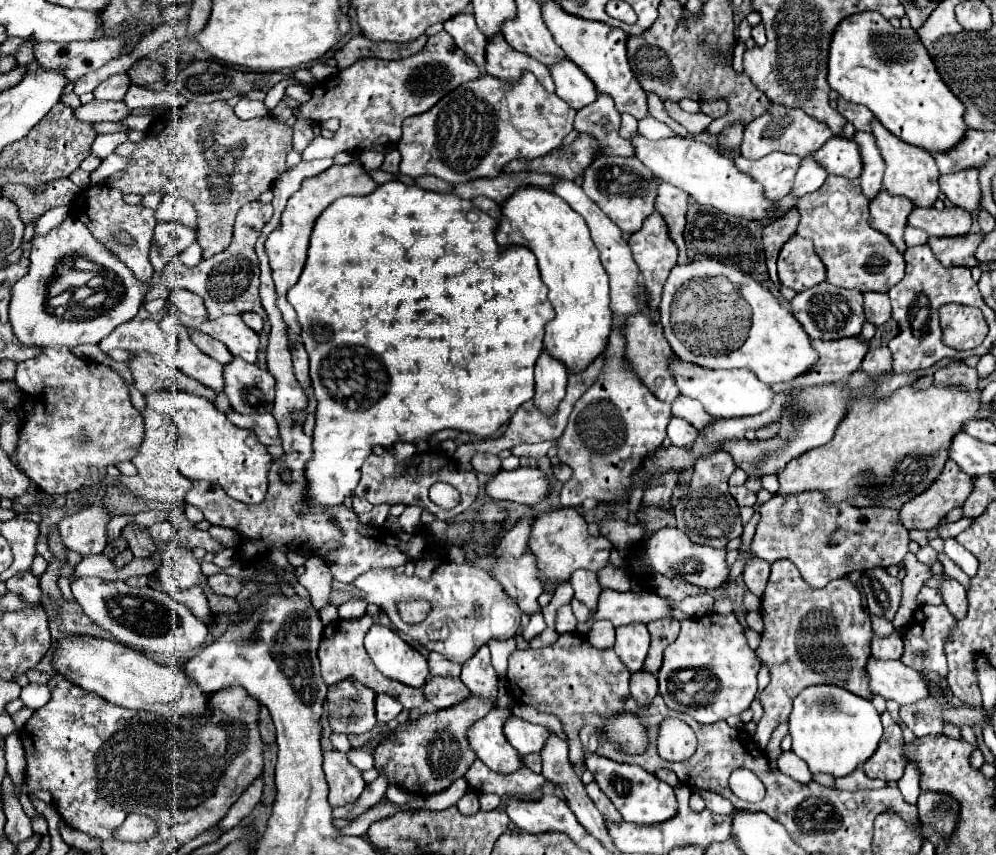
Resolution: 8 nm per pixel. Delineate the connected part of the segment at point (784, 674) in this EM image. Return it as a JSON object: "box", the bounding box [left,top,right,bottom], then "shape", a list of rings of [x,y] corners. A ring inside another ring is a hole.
{"box":[755,559,871,749],"shape":[[[779,559],[771,565],[771,575],[761,599],[761,617],[763,617],[763,633],[761,633],[761,641],[759,647],[755,649],[761,665],[765,665],[769,669],[769,685],[759,693],[759,701],[763,707],[763,717],[757,723],[757,731],[755,731],[755,743],[765,749],[773,729],[779,723],[787,723],[787,717],[791,713],[791,703],[793,699],[811,685],[837,685],[843,687],[859,697],[871,699],[871,691],[867,689],[867,675],[863,673],[863,665],[867,661],[867,657],[871,655],[871,621],[865,613],[865,609],[861,607],[861,595],[857,591],[857,587],[841,577],[831,581],[827,587],[823,589],[811,589],[801,577],[799,571],[795,569],[795,565],[791,565],[791,561],[787,559]]]}

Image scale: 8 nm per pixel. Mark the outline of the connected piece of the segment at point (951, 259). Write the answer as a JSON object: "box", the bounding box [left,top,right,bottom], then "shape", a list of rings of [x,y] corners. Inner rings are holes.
{"box":[929,235,977,267],"shape":[[[963,235],[957,237],[931,237],[929,247],[933,249],[935,257],[943,265],[965,265],[965,267],[975,267],[977,259],[971,253],[971,239],[963,239]]]}

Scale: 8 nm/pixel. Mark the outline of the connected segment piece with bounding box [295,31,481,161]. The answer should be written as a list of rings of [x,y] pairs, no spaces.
[[[441,31],[431,35],[427,45],[407,57],[397,61],[385,61],[375,57],[363,57],[351,67],[339,71],[333,79],[323,81],[311,89],[311,99],[297,107],[295,119],[309,119],[313,123],[323,123],[331,117],[341,121],[339,131],[333,139],[315,139],[301,157],[305,161],[335,157],[341,151],[369,149],[373,145],[397,143],[401,137],[401,123],[405,117],[419,115],[431,109],[439,97],[459,87],[463,81],[471,81],[481,75],[481,69],[471,61],[453,41],[451,35]]]

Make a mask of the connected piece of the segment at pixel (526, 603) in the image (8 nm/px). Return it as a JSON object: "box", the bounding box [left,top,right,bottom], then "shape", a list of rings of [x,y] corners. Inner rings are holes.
{"box":[477,511,543,615],"shape":[[[529,511],[521,519],[517,519],[517,523],[513,525],[513,529],[503,537],[501,545],[493,551],[495,563],[493,563],[491,557],[477,559],[477,567],[491,569],[493,575],[497,577],[497,581],[503,585],[505,593],[509,597],[513,597],[517,601],[517,605],[521,607],[521,611],[525,611],[529,615],[539,609],[537,597],[543,593],[543,585],[541,585],[539,575],[537,575],[537,557],[529,549],[529,537],[531,537],[531,525],[533,525],[531,521],[535,521],[535,519],[537,519],[537,513],[535,511]]]}

